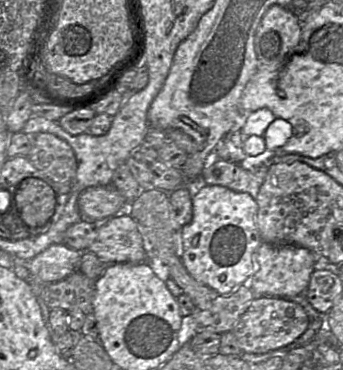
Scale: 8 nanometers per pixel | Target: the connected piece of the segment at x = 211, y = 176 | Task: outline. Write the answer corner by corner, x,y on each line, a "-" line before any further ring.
212,158
201,178
206,185
224,186
236,192
248,193
255,199
266,174
267,168
248,171
236,163

